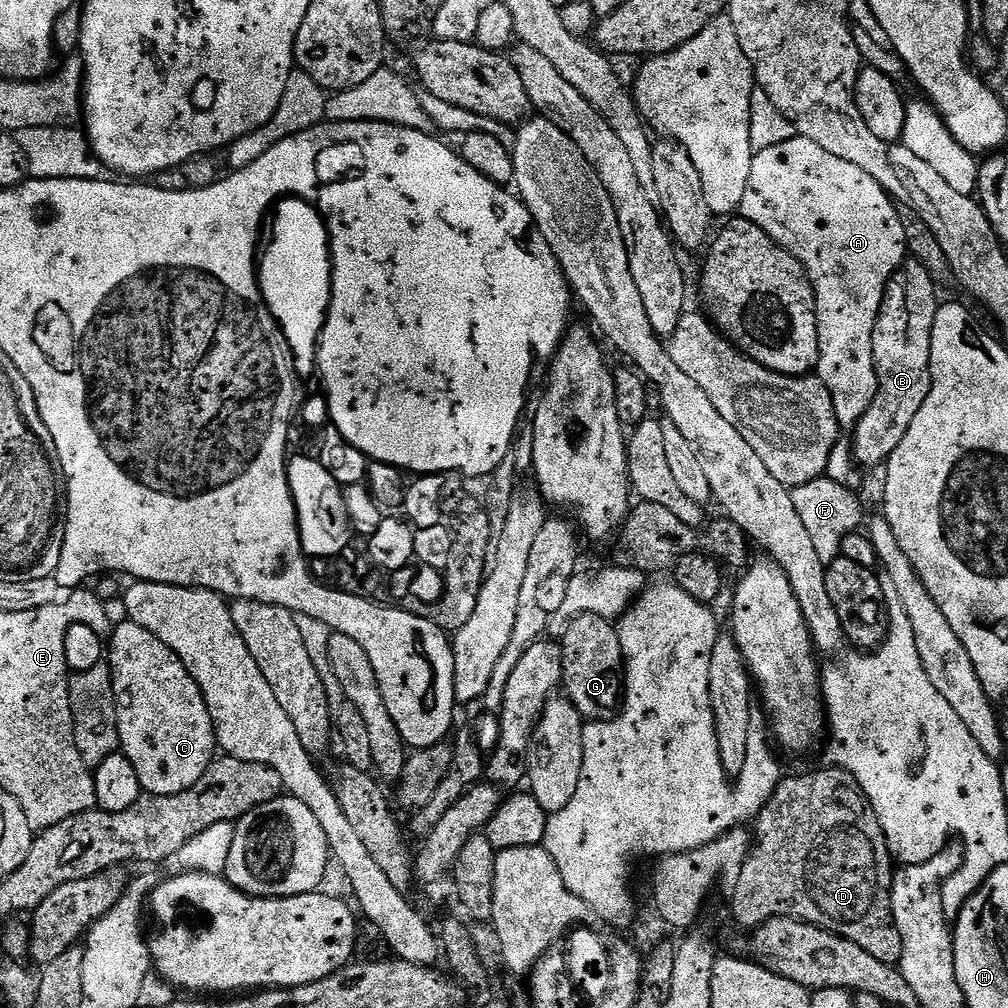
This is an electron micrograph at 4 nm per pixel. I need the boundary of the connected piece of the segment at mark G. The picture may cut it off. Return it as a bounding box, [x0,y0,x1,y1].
[558,614,626,721]

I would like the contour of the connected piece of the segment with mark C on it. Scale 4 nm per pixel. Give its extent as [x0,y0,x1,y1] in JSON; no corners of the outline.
[106,619,218,796]

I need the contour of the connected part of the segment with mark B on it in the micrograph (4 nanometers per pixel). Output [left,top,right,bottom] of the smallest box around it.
[850,258,938,465]

